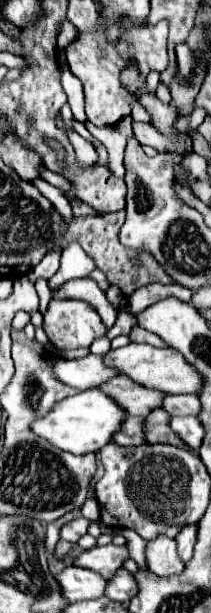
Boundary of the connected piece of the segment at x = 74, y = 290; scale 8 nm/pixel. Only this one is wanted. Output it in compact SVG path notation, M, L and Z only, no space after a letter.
M86 277L86 279L76 279L76 281L70 281L66 283L62 289L54 291L52 297L68 297L68 299L82 299L86 303L90 303L98 315L102 317L104 325L106 327L112 327L114 321L116 321L116 315L118 311L108 303L104 291L96 285L94 279Z

